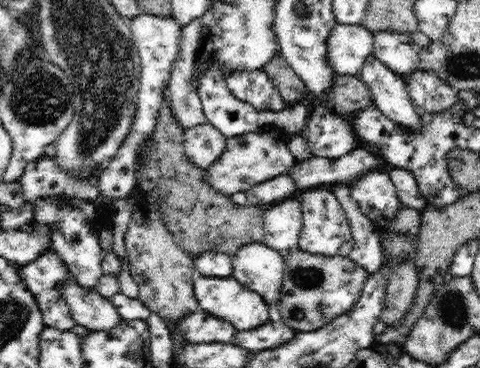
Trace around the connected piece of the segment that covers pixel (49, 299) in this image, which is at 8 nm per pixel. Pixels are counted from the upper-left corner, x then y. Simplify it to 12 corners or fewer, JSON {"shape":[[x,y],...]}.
{"shape":[[53,250],[17,273],[46,327],[76,326],[60,293],[69,270]]}

